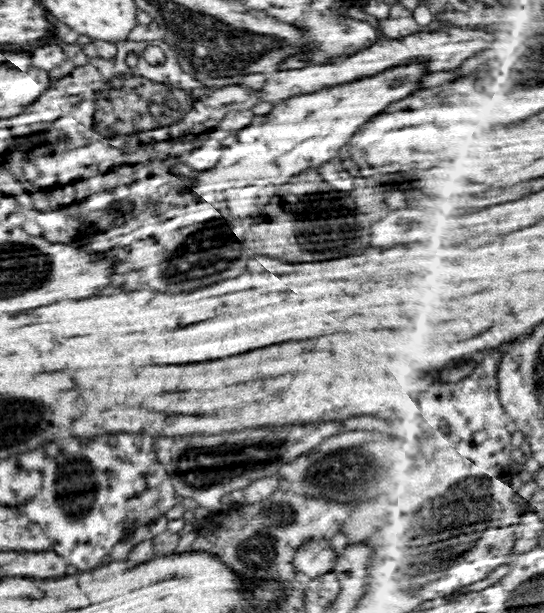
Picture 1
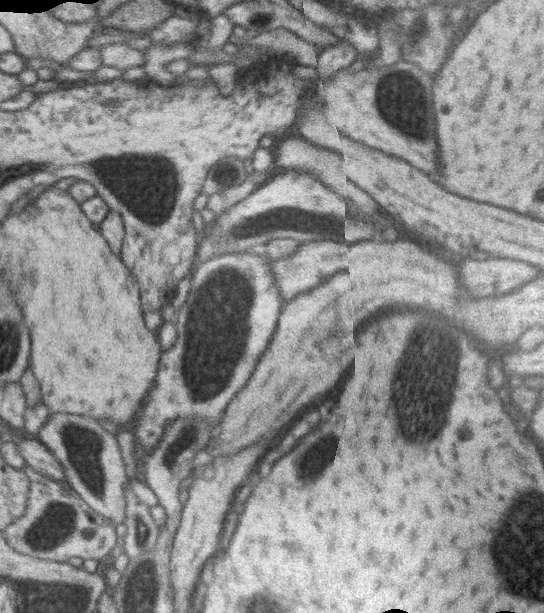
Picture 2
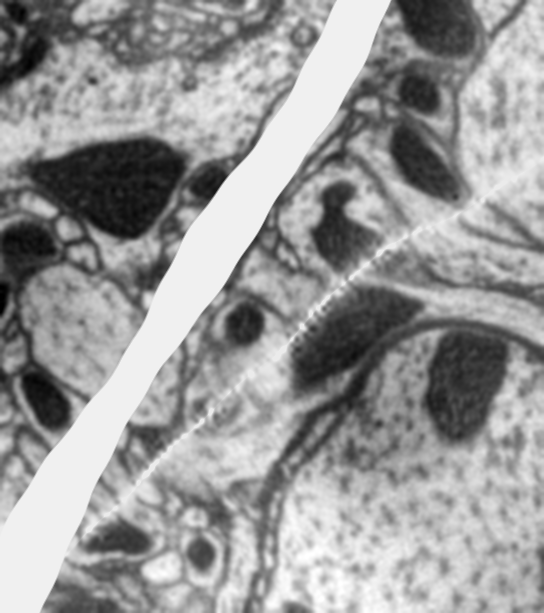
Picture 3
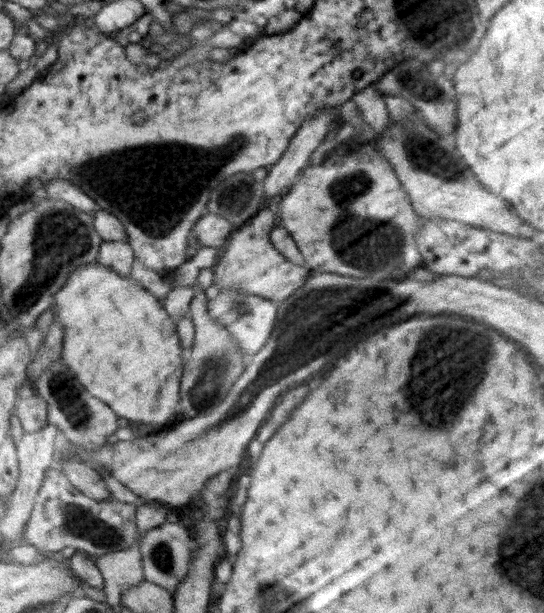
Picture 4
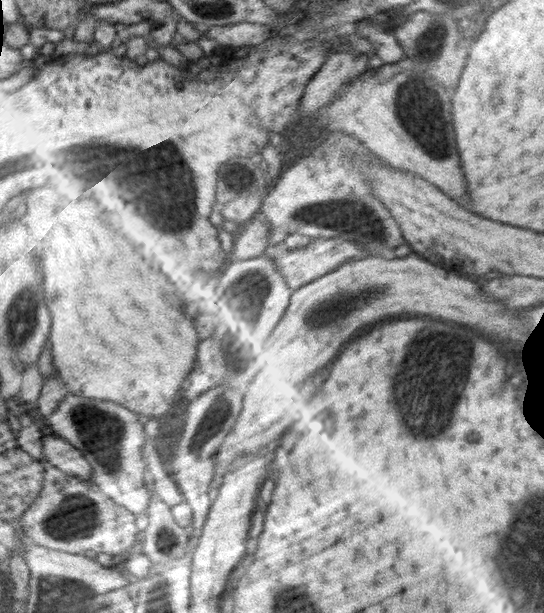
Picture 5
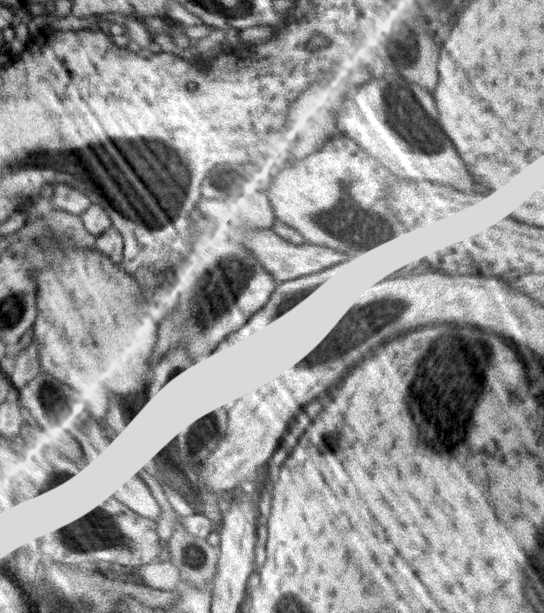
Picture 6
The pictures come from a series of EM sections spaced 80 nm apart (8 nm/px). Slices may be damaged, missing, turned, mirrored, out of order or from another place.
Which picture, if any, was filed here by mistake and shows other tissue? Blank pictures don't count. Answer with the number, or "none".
1

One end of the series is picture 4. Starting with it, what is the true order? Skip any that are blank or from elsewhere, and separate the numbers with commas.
4, 3, 6, 5, 2

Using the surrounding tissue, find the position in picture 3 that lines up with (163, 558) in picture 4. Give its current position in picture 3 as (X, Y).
(207, 564)

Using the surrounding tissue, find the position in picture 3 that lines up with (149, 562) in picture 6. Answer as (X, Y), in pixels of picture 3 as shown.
(151, 556)

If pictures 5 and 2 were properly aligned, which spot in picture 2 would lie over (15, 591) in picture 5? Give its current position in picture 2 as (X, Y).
(5, 601)

